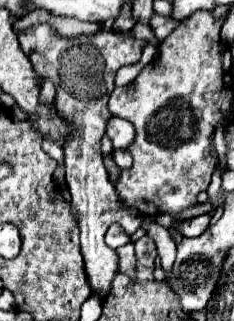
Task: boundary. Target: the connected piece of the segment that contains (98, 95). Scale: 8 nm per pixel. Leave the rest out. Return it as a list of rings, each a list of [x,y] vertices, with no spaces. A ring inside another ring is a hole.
[[[48,24],[34,26],[32,30],[20,34],[18,40],[20,48],[32,62],[40,86],[46,80],[54,84],[56,110],[60,112],[60,118],[72,124],[72,134],[64,144],[66,186],[72,194],[72,206],[80,218],[80,244],[88,270],[88,282],[92,282],[92,290],[100,292],[100,296],[104,298],[118,270],[116,252],[106,246],[104,234],[114,222],[122,224],[122,228],[132,230],[134,234],[140,228],[142,218],[140,214],[136,214],[136,210],[128,210],[126,206],[120,206],[120,202],[116,202],[116,190],[110,182],[106,166],[102,164],[100,140],[110,118],[106,104],[114,88],[114,76],[122,66],[136,64],[140,60],[144,40],[136,40],[130,34],[120,32],[98,32],[94,36],[66,40],[60,38]]]

